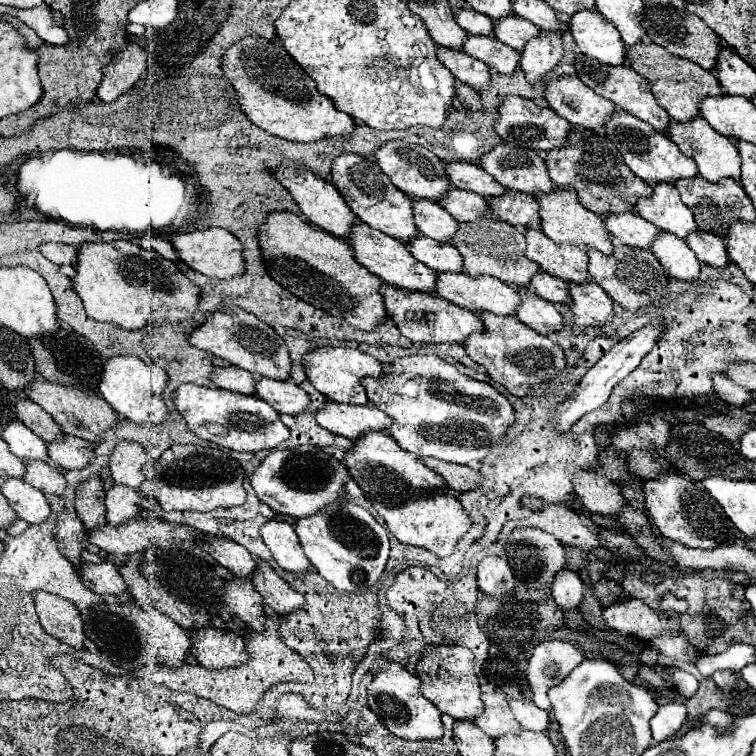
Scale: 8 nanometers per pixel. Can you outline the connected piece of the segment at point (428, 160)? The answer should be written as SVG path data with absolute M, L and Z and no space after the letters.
M387 141L383 143L383 147L379 147L375 151L375 159L379 163L379 167L383 169L383 173L391 179L391 183L403 191L409 199L429 199L429 201L439 201L445 197L447 187L451 185L447 175L445 175L445 167L443 161L439 161L431 151L423 149L423 147L415 147L407 141Z

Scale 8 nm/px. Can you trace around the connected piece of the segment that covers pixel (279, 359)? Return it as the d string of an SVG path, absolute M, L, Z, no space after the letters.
M225 305L219 311L215 311L211 317L207 317L199 327L191 331L189 343L193 347L199 347L207 353L213 353L229 361L235 367L249 371L255 379L259 377L289 379L291 373L291 359L283 339L273 331L273 327L269 327L267 323L263 323L261 319L243 311L237 305Z

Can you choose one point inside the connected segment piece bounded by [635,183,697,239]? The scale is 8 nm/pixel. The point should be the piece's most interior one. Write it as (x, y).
(663, 208)

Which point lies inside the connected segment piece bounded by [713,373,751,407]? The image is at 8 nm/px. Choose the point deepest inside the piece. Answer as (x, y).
(730, 392)

